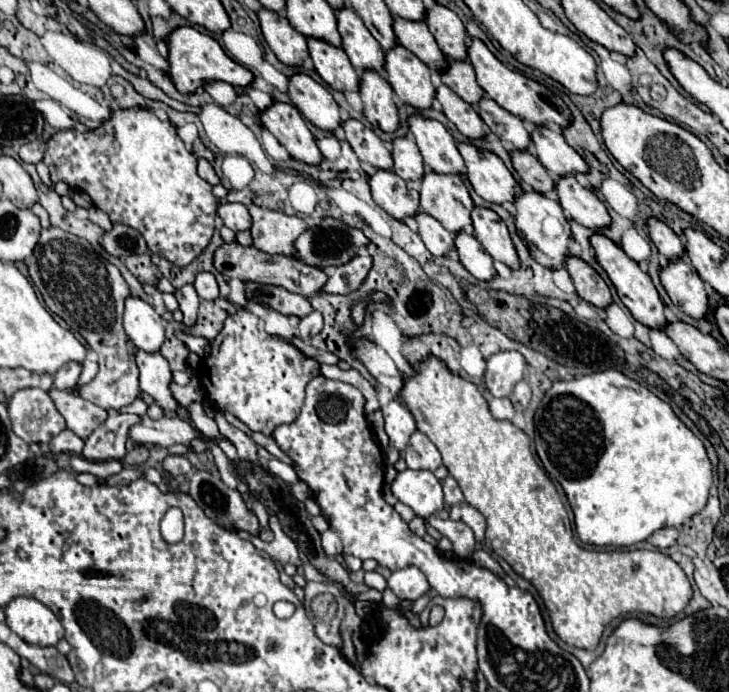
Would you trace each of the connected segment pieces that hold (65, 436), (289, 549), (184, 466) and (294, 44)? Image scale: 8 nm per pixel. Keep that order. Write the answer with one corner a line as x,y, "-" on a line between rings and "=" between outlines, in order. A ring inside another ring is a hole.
65,429
56,438
52,438
48,448
42,448
42,450
48,454
60,454
60,452
80,454
82,448
84,448
84,440
78,438
71,430
=
270,514
270,528
274,532
274,540
272,542
264,542
260,536
250,536
248,532
238,532
238,536
242,538
248,538
256,548
268,552
274,560
282,562
282,564
288,564
292,562
293,565
302,565
302,560
298,560
298,554
296,554
296,544
292,538
288,538
280,526
280,522
276,522
276,514
=
168,454
162,462
162,468
170,474
170,476
180,476
180,474
192,474
192,464
188,462
186,456
174,456
174,454
=
262,8
258,12
258,18
264,40
268,42
276,58
286,66
302,66
304,58
308,56
306,38
290,26
286,16

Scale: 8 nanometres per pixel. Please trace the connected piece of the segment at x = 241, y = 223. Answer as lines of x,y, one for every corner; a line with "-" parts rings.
224,202
224,204
218,206
218,216
222,218
224,226
228,226
234,232
250,230
250,226
252,226
252,218
250,218
248,208
244,204
228,204
228,202

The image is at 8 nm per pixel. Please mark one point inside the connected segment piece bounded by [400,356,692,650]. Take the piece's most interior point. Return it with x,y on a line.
584,591

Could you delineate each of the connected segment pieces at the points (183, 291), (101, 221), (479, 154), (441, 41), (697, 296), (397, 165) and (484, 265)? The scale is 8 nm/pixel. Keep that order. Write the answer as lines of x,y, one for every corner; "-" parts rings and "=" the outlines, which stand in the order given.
188,284
188,286
180,288
180,290
176,290
174,296
176,296
178,304
180,304
182,314
184,314
182,324
184,324
184,326
194,326
194,324
196,324
196,310
198,310
198,306
200,306
200,300
198,300
198,294
196,294
194,286
=
96,206
88,208
88,218
90,218
94,224
98,224
102,230
110,230
110,228
112,228
110,218
108,218
108,216
106,216
102,210
98,210
=
458,144
458,150
466,162
466,176
474,186
476,194
492,204
514,202
516,198
516,178
506,168
506,164
488,150
478,150
472,144
=
436,4
426,12
426,24
432,36
436,38
440,50
456,62
464,62
468,58
468,34
460,18
448,10
446,6
=
672,260
666,268
662,268
660,280
674,306
678,306
694,320
706,318
710,310
708,294
704,290
704,282
696,274
696,270
692,272
690,264
686,264
684,260
=
396,138
394,140
394,172
404,180
420,180
426,174
422,154
412,138
=
466,232
456,234
456,250
458,250
462,266
474,278
488,282
496,276
492,256
480,246
480,242
476,242
476,238
472,234
466,234

